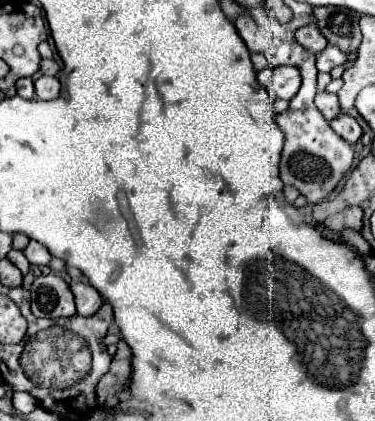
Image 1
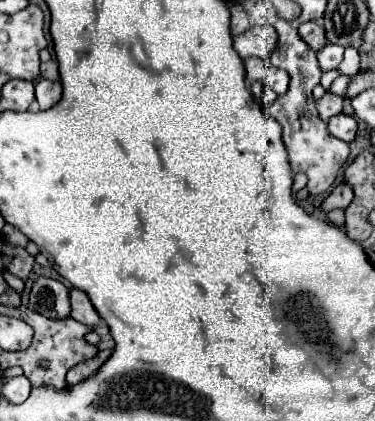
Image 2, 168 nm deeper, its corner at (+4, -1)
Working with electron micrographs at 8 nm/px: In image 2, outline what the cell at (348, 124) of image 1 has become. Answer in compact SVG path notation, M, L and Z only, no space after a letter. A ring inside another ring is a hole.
M337 115L333 119L329 119L329 133L335 135L337 139L343 139L347 143L351 143L355 139L355 133L357 133L357 121L349 115Z

